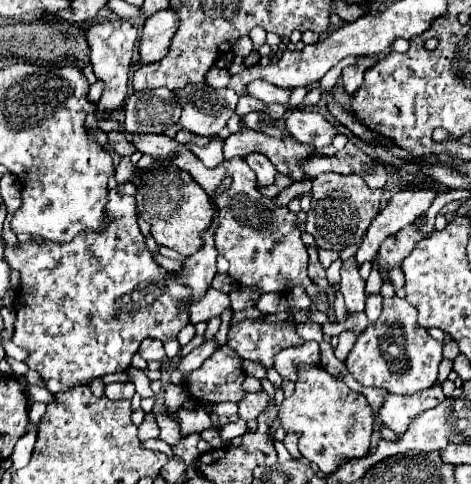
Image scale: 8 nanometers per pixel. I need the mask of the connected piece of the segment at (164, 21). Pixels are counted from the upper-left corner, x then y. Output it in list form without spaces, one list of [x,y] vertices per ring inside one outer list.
[[[160,10],[154,16],[150,16],[140,34],[140,62],[152,64],[160,62],[166,56],[170,38],[174,36],[174,30],[178,28],[178,18],[174,18],[174,10]]]

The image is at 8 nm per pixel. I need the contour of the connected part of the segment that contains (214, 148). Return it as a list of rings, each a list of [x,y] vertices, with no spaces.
[[[212,140],[212,142],[208,142],[206,146],[190,146],[190,150],[192,150],[208,168],[218,166],[218,164],[224,160],[224,156],[222,156],[222,140]]]

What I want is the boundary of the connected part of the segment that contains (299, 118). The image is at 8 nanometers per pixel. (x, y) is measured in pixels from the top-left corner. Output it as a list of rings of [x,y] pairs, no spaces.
[[[300,108],[286,114],[286,128],[298,142],[306,142],[316,148],[328,146],[336,134],[336,128],[320,112]]]

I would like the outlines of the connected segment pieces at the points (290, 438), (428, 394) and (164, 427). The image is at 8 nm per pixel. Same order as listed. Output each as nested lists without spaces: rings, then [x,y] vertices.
[[[288,432],[288,434],[286,434],[286,438],[284,438],[284,446],[288,448],[288,452],[290,452],[290,456],[292,456],[292,458],[299,460],[307,466],[310,465],[310,461],[302,456],[302,454],[300,454],[300,450],[298,450],[298,434]]]
[[[434,384],[428,390],[422,390],[418,394],[410,396],[398,396],[398,394],[386,394],[384,404],[378,410],[378,416],[384,426],[394,430],[396,434],[402,434],[406,426],[410,424],[410,418],[416,414],[438,406],[444,400],[442,384]]]
[[[160,414],[158,416],[158,424],[160,424],[160,440],[168,442],[170,446],[176,446],[178,442],[184,440],[182,434],[180,434],[180,428],[166,414]]]

